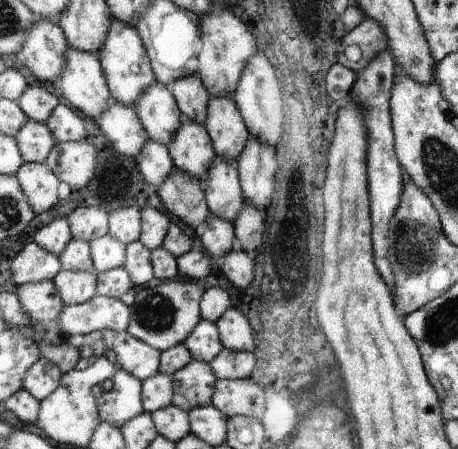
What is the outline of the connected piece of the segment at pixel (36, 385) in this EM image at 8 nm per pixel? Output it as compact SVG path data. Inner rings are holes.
M41 356L40 360L28 370L23 388L36 399L45 400L59 386L61 375L62 372L58 366Z

